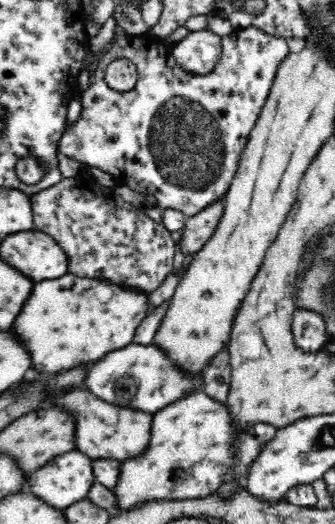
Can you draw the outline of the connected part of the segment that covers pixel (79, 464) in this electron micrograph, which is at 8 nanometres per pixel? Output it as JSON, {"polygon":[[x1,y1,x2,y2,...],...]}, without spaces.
{"polygon":[[77,449,55,456,49,464,45,464,37,472,33,472,33,476,29,476,31,492,55,508,67,508,73,503,86,499,89,489,95,483,91,460]]}

